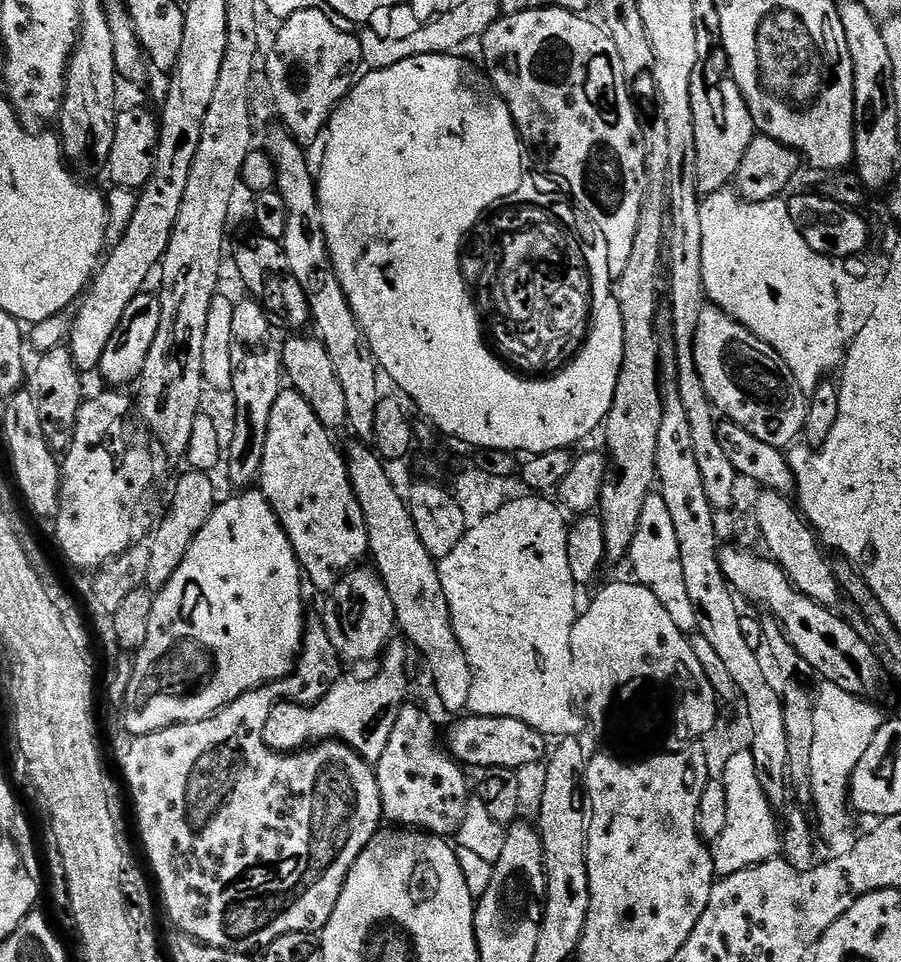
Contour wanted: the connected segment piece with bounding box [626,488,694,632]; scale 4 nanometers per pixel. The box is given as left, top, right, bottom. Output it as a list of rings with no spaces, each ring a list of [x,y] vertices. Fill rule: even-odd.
[[[654,488],[645,498],[635,527],[634,538],[628,547],[627,561],[630,562],[635,583],[645,587],[654,596],[658,606],[683,632],[694,630],[694,622],[689,614],[689,604],[684,592],[682,566],[674,525],[666,509],[659,489]]]

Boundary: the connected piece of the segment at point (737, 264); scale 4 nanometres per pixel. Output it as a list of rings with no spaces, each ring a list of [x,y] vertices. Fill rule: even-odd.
[[[732,190],[710,193],[700,200],[702,292],[729,319],[744,330],[752,331],[761,340],[761,345],[769,344],[764,346],[771,349],[778,360],[780,355],[781,362],[792,375],[791,383],[796,383],[805,394],[811,394],[821,387],[823,380],[820,379],[841,363],[840,342],[835,338],[834,321],[841,315],[842,304],[833,297],[838,284],[832,281],[832,268],[828,265],[831,263],[805,246],[788,223],[785,209],[778,205],[776,202],[750,204]]]

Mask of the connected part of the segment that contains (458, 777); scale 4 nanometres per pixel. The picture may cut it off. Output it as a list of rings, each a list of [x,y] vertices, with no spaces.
[[[409,706],[401,707],[400,711],[396,713],[396,721],[394,722],[394,728],[390,730],[390,736],[386,742],[386,750],[382,750],[382,754],[374,761],[374,775],[376,778],[376,794],[380,797],[380,811],[382,813],[383,819],[388,820],[389,825],[399,826],[404,830],[415,830],[421,834],[427,834],[433,838],[448,838],[448,836],[457,831],[458,825],[461,823],[460,811],[467,806],[468,800],[467,796],[470,796],[470,788],[468,792],[468,780],[464,775],[466,775],[465,769],[460,767],[451,757],[438,745],[436,745],[436,731],[438,731],[437,725],[433,723],[431,719],[423,711],[420,712],[416,708],[408,708]]]

